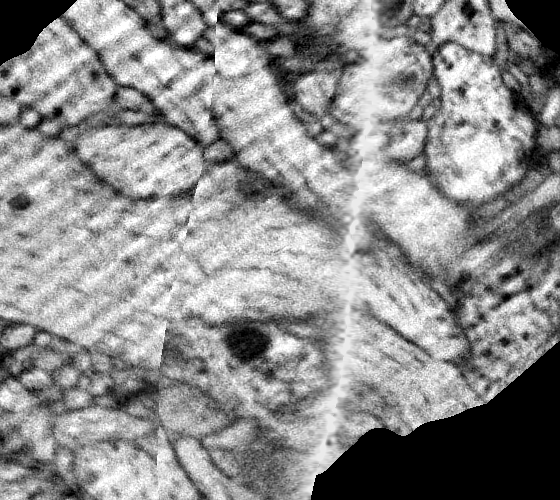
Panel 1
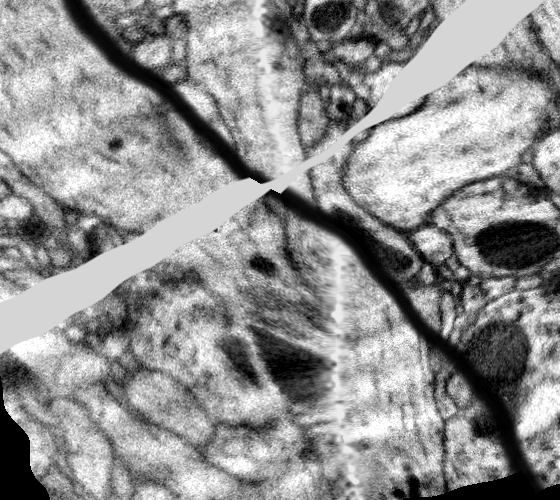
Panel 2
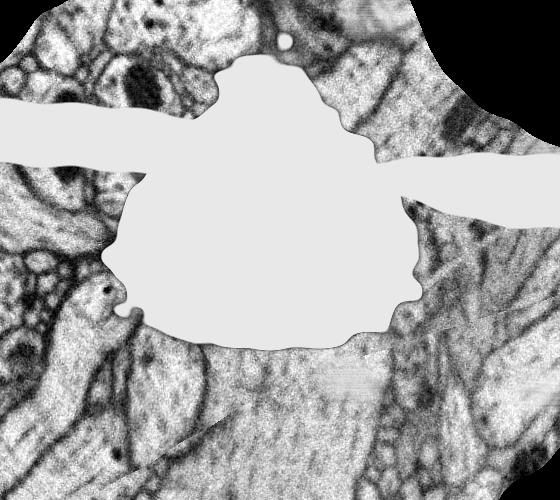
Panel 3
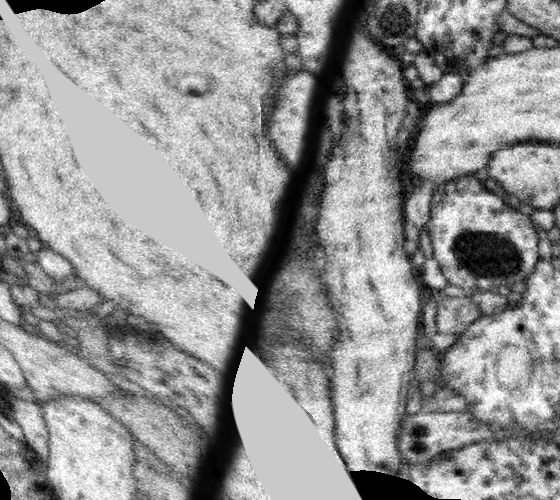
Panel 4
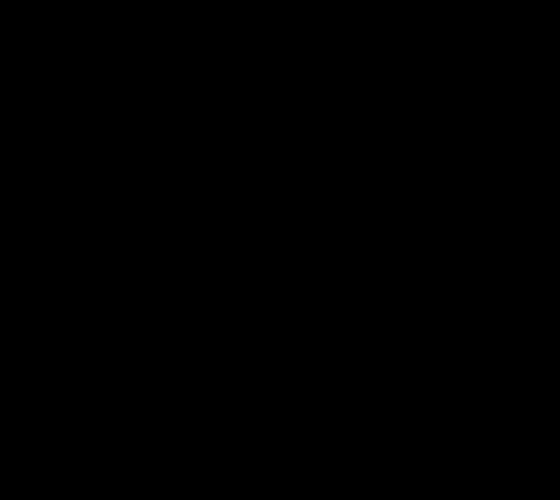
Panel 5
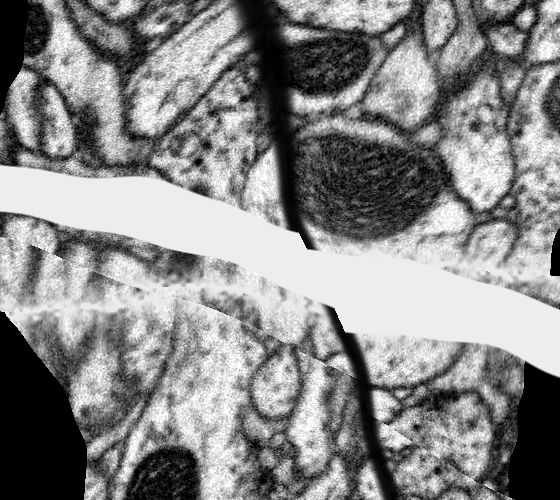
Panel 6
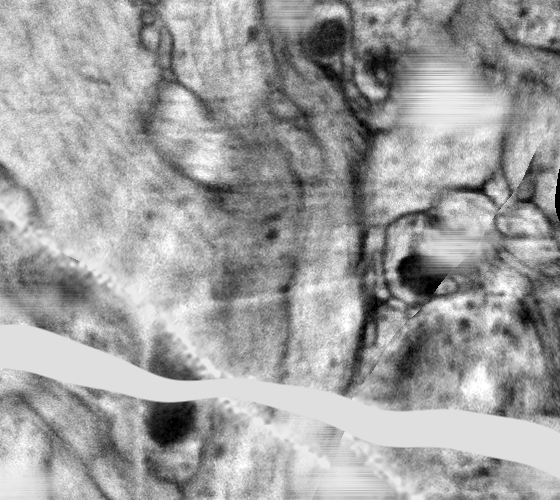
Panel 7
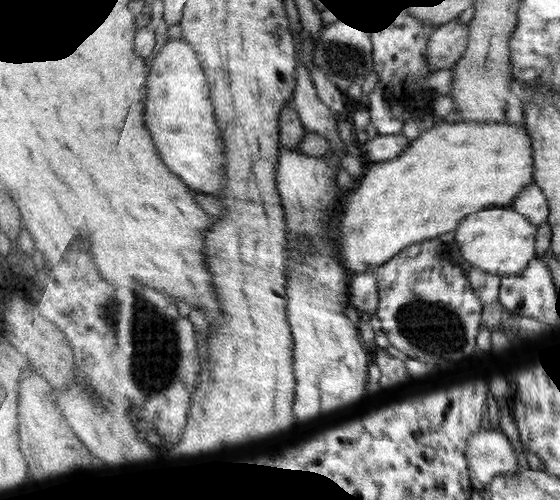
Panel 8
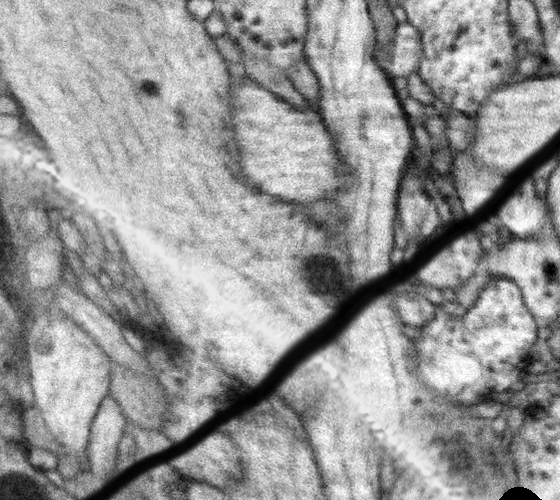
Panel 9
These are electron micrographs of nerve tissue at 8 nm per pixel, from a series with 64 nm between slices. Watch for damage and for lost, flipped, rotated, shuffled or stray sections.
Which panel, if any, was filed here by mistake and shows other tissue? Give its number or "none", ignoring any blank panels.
6

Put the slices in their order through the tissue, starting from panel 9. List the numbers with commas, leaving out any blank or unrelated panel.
9, 1, 3, 4, 7, 8, 2

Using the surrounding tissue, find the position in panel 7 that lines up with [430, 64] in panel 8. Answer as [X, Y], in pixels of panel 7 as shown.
[414, 26]

